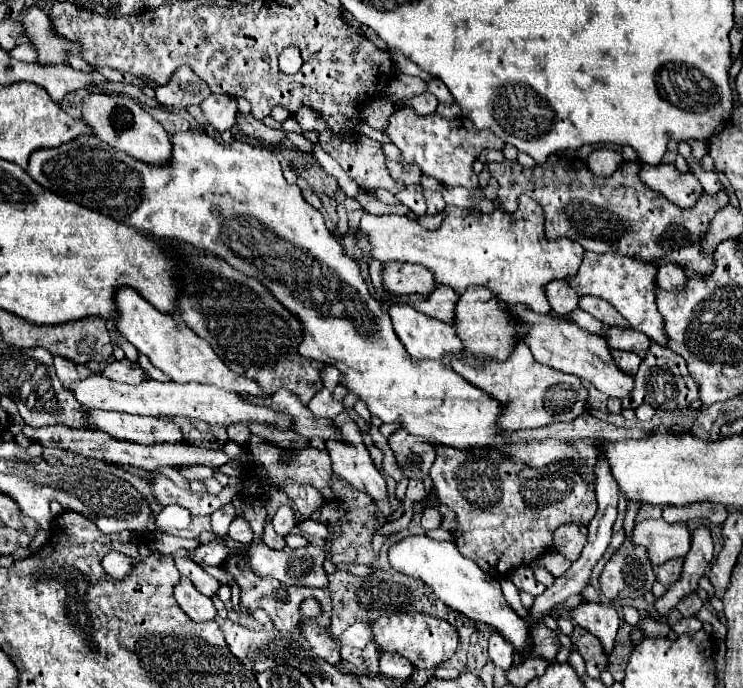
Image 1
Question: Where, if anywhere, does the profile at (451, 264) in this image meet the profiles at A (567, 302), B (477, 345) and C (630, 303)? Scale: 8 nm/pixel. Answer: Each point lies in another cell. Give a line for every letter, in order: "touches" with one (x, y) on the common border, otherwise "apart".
A: touches (545, 293)
B: touches (485, 288)
C: touches (578, 268)

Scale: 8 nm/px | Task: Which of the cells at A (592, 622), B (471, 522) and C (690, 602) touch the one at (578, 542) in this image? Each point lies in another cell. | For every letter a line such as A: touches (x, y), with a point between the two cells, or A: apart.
A: apart
B: touches (564, 524)
C: apart

